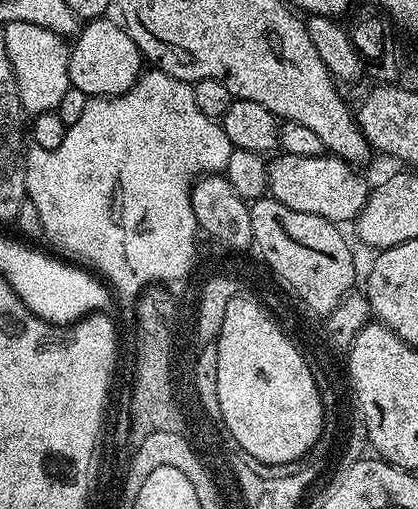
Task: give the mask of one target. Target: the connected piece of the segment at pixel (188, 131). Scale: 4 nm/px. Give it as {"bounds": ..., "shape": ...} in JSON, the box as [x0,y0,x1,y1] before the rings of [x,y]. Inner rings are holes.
{"bounds":[24,69,234,296],"shape":[[[159,69],[148,70],[129,91],[89,98],[82,117],[68,129],[58,149],[32,145],[24,157],[26,198],[34,201],[42,216],[44,239],[77,255],[81,264],[103,276],[117,296],[124,291],[136,295],[144,280],[181,275],[188,268],[194,218],[187,195],[202,171],[200,162],[204,155],[200,143],[208,143],[207,170],[212,173],[224,172],[234,150],[221,124],[202,113],[195,103],[193,84],[183,83]]]}

